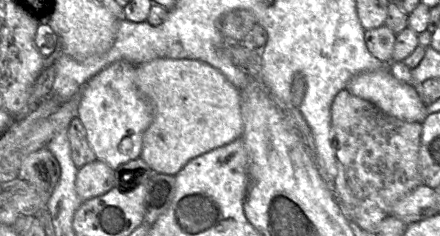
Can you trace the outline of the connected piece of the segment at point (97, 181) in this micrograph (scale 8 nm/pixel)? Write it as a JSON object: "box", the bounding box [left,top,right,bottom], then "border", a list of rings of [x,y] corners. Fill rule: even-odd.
{"box":[75,159,115,201],"border":[[[98,159],[78,168],[75,188],[81,201],[101,196],[114,188],[115,170]]]}

